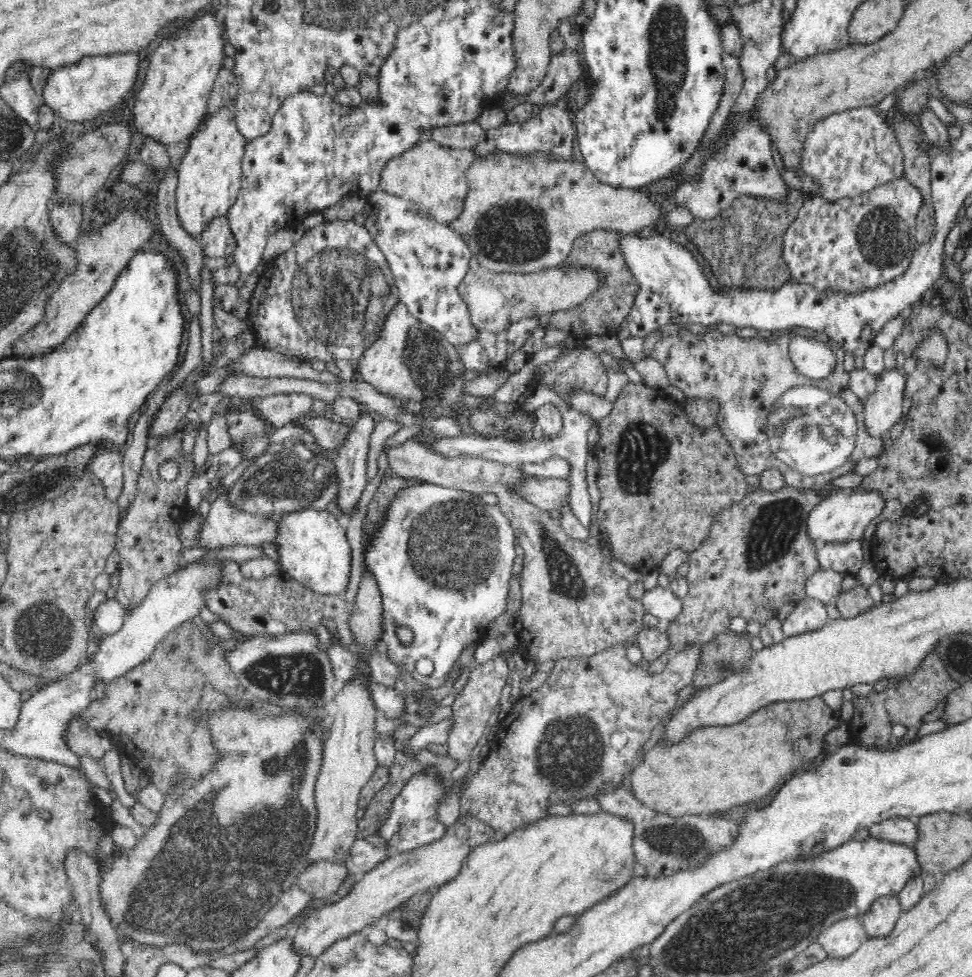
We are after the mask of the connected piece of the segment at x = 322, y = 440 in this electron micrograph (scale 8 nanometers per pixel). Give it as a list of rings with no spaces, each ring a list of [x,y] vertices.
[[[312,410],[294,419],[293,422],[303,427],[303,430],[309,431],[318,446],[327,451],[339,449],[350,428],[349,422],[337,423],[333,419],[326,418],[324,414],[316,414]]]

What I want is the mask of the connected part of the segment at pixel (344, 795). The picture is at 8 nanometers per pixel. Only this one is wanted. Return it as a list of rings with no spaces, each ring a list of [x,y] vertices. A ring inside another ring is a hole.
[[[356,679],[350,683],[344,683],[334,696],[334,722],[329,738],[326,740],[322,754],[322,766],[315,784],[315,805],[317,808],[316,830],[312,837],[308,858],[309,862],[329,860],[335,863],[344,863],[350,854],[352,843],[357,839],[358,819],[358,794],[377,768],[376,756],[374,755],[375,716],[378,712],[370,698],[370,693],[363,686],[363,680]]]

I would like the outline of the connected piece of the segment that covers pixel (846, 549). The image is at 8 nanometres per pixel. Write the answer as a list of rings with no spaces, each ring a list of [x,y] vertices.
[[[863,539],[838,543],[817,543],[820,568],[856,575],[864,565],[862,541]]]

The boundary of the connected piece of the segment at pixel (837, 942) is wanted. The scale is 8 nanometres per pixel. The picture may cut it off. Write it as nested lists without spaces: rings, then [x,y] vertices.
[[[848,917],[830,925],[817,937],[828,957],[847,957],[869,936],[860,917]]]

